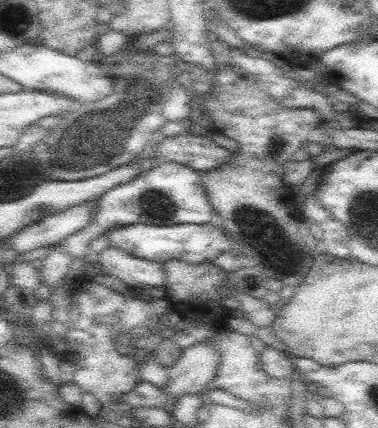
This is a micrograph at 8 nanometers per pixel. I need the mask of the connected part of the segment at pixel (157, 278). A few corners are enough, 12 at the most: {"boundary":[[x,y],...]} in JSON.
{"boundary":[[109,246],[94,258],[104,274],[149,290],[166,282],[161,262]]}

